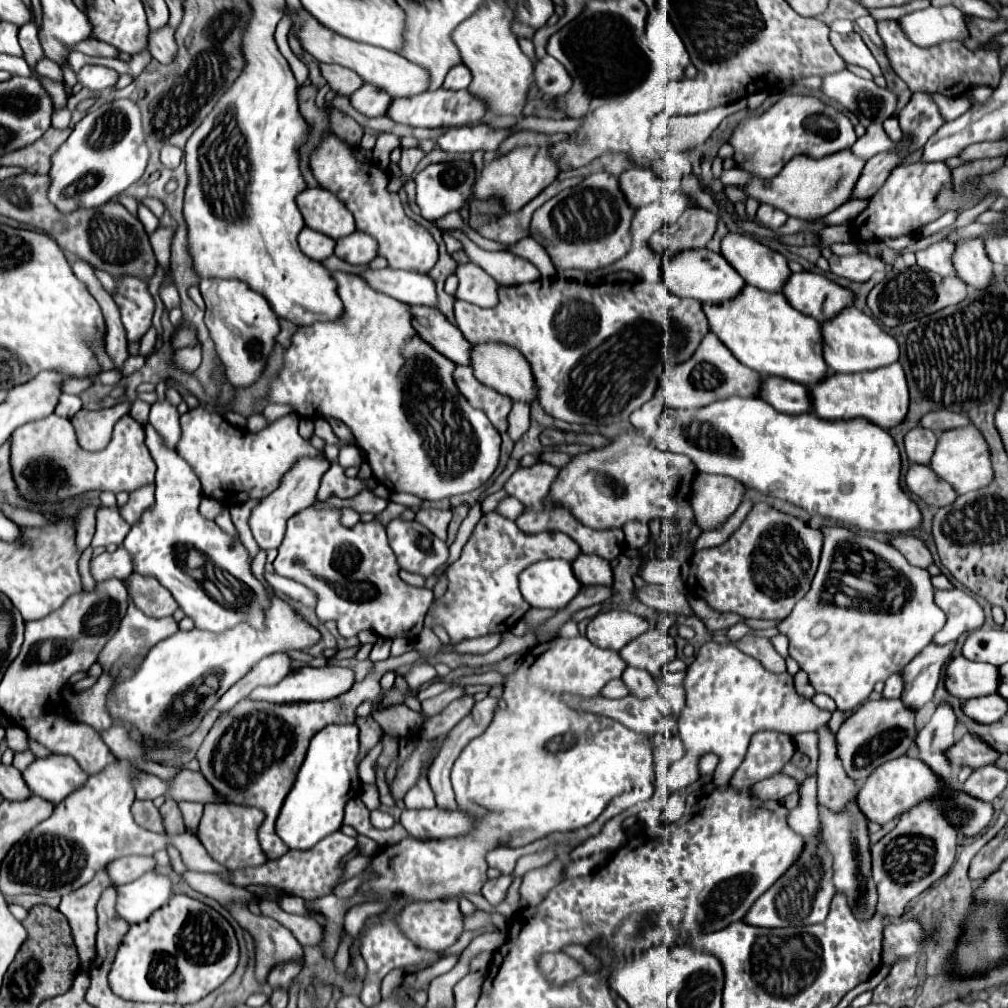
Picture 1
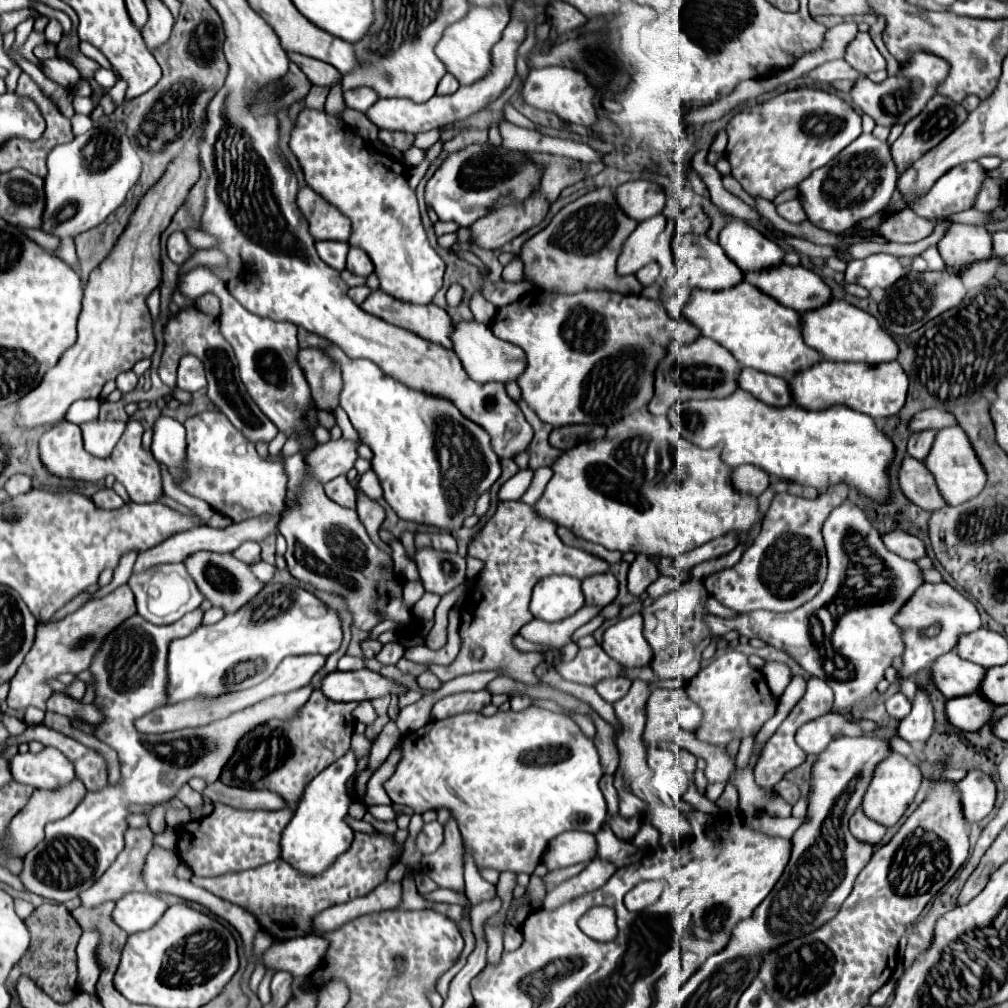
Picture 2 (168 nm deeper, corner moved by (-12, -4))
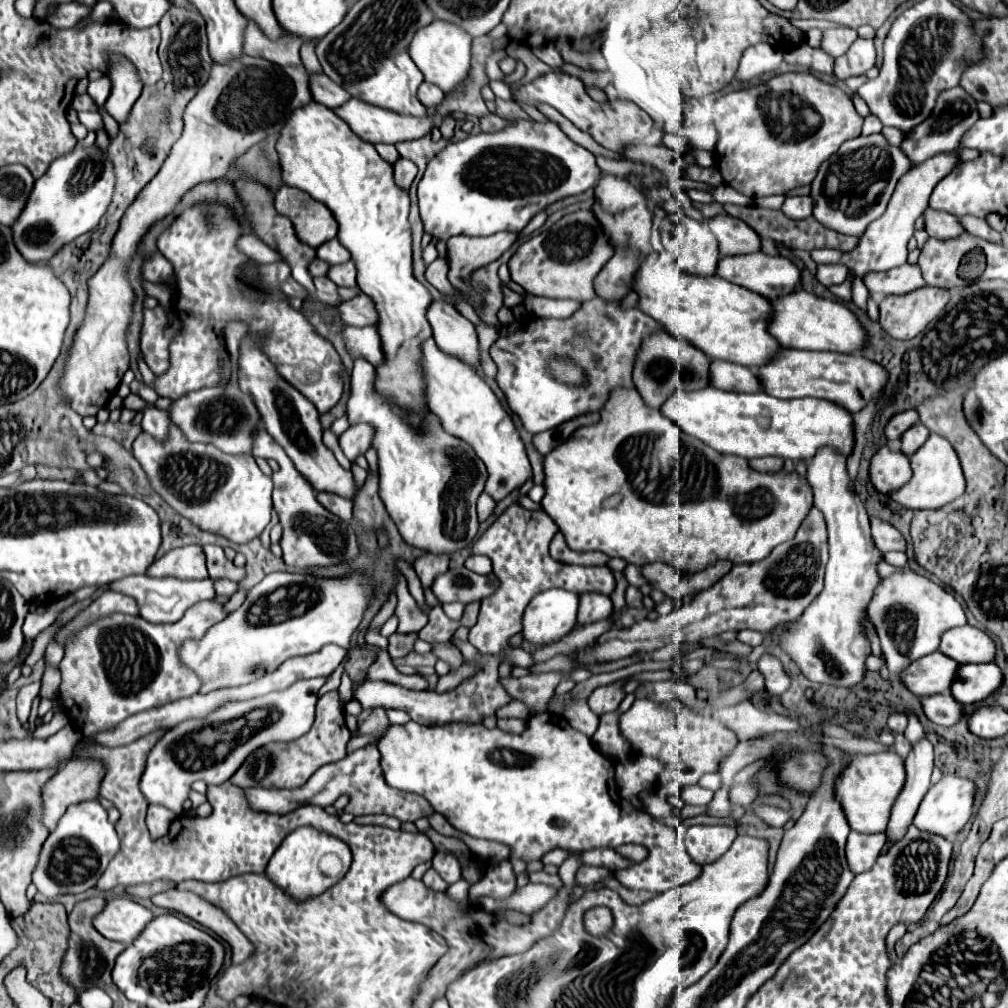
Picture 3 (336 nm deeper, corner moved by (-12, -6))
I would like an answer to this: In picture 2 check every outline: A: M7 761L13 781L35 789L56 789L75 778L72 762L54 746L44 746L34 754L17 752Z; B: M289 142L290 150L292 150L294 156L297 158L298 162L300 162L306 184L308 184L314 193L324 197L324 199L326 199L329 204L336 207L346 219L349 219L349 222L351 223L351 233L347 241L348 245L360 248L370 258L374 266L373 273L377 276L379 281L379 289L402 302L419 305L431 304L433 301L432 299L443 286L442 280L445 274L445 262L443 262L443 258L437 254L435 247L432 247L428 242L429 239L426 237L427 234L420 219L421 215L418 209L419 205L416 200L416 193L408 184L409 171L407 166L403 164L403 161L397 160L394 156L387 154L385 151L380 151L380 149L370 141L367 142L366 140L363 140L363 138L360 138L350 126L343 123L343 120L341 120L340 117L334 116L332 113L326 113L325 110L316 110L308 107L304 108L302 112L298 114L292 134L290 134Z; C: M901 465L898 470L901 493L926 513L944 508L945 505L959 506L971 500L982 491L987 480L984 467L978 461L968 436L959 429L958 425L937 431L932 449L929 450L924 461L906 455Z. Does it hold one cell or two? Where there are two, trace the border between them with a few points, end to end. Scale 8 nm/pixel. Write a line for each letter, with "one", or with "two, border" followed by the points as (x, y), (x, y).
A: one
B: one
C: two, border (923, 461), (923, 465), (932, 476), (936, 490), (945, 504)

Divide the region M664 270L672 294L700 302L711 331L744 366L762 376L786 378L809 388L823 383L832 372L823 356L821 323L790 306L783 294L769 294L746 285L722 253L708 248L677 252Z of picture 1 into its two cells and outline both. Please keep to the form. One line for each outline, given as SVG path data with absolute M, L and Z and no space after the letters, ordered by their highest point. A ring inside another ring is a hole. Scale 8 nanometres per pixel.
M708 248L688 249L677 252L668 259L666 266L665 283L672 294L680 298L693 298L701 305L723 305L733 301L743 293L745 280L734 270L734 267L722 256Z
M747 285L744 286L743 293L733 301L723 305L703 305L703 309L707 314L711 331L720 338L720 341L724 342L736 359L762 376L786 378L786 380L814 388L819 383L823 383L832 372L823 356L821 323L812 316L806 316L790 306L787 297L784 297L783 294L769 294L755 286Z

